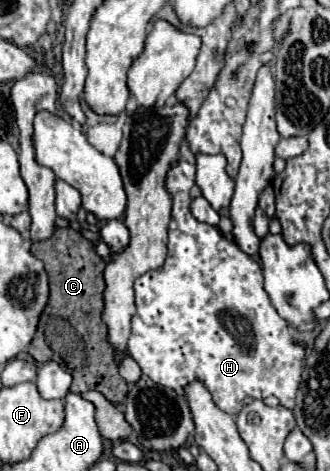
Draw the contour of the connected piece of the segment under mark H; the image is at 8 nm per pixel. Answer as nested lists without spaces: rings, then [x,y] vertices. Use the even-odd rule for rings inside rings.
[[[179,159],[167,177],[167,189],[173,197],[167,243],[169,253],[161,269],[141,275],[135,283],[137,313],[131,319],[129,353],[149,379],[177,391],[177,395],[181,395],[185,401],[189,401],[185,387],[201,381],[209,389],[213,403],[231,417],[241,411],[245,397],[265,399],[275,395],[283,407],[293,409],[295,393],[301,383],[301,369],[305,367],[305,345],[299,343],[295,331],[277,315],[275,307],[271,305],[269,295],[263,289],[261,265],[239,251],[233,241],[225,239],[217,227],[199,223],[191,215],[189,191],[193,185],[195,165]]]

